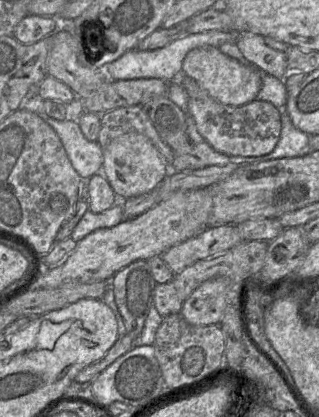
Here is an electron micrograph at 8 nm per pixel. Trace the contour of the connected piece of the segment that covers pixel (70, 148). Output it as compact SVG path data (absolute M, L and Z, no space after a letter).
M38 93L29 101L24 99L22 108L37 114L53 128L77 174L81 179L88 180L102 169L103 148L97 141L86 139L76 121L59 121L49 117L44 110L43 101Z

